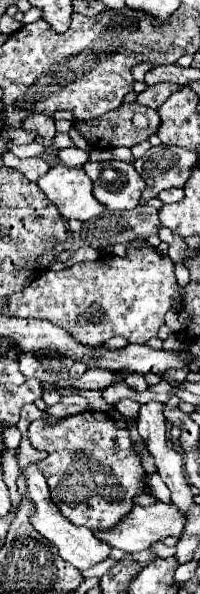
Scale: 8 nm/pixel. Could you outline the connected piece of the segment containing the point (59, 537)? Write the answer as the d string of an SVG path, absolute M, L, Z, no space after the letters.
M37 464L27 466L27 470L25 470L25 480L27 480L27 492L29 492L29 496L31 496L33 504L35 504L35 516L31 518L31 524L33 524L33 528L35 528L45 540L49 540L53 546L57 546L59 556L61 556L65 562L69 562L69 564L75 566L77 570L87 570L87 568L99 564L101 560L105 560L105 558L109 556L111 546L105 546L105 542L97 540L89 528L71 524L71 522L59 512L59 508L53 504L53 500L51 500L51 496L49 496L49 488L47 488L45 476L41 476L41 472L37 470Z

